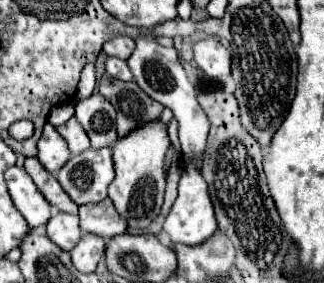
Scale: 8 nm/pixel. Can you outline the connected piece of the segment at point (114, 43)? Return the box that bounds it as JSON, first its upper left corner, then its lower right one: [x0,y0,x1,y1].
[103,35,135,59]

